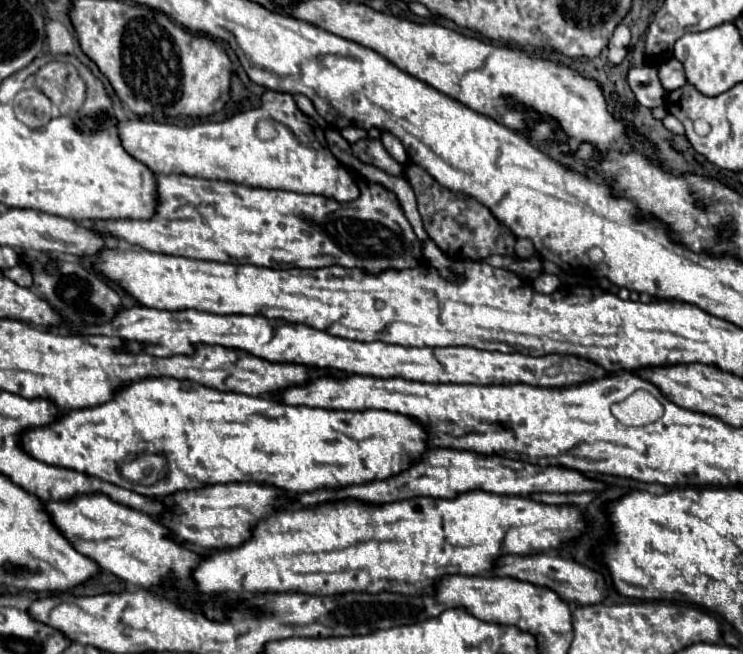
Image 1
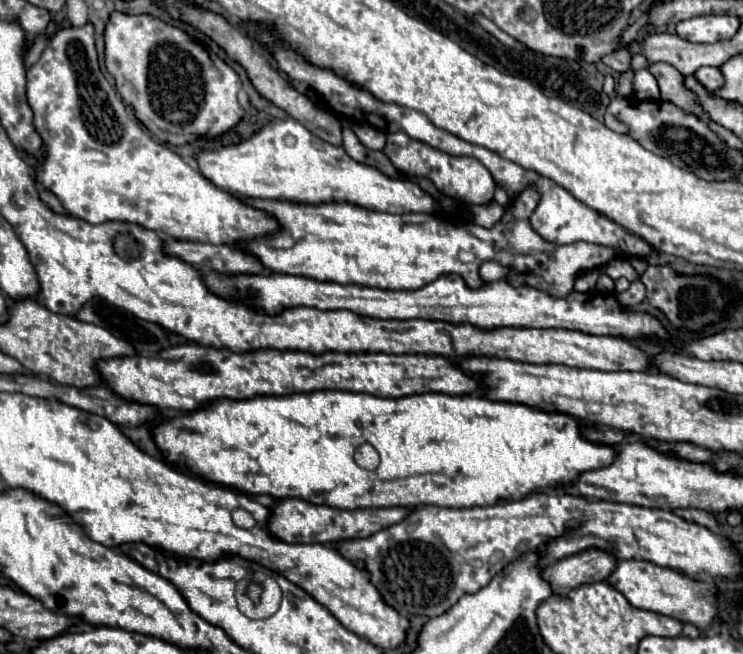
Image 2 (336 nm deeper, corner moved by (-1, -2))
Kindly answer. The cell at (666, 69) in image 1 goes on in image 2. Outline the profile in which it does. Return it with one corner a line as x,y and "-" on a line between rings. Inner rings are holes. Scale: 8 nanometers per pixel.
700,67
696,73
694,73
696,81
700,81
700,85
704,85
708,91
714,91
718,87
722,87
724,79
722,79
722,73
718,67

